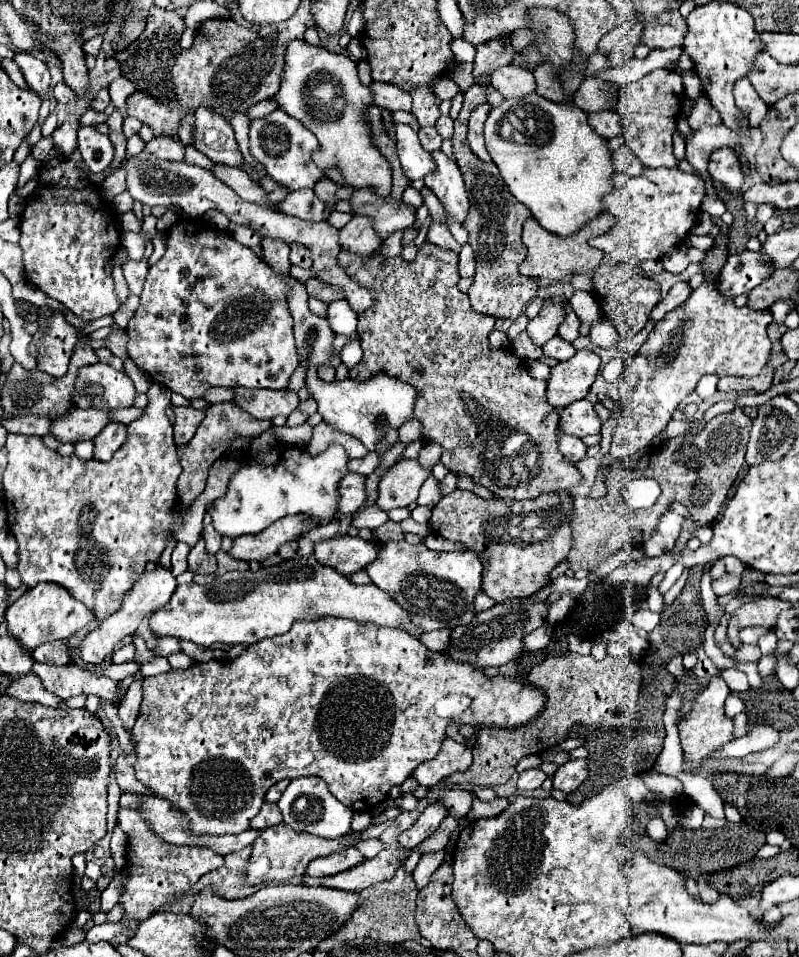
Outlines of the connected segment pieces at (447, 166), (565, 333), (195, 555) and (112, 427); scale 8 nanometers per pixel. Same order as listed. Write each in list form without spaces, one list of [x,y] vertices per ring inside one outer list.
[[[431,151],[435,161],[435,169],[423,177],[425,185],[437,195],[443,203],[445,211],[449,211],[459,223],[463,223],[465,213],[469,211],[469,199],[465,193],[463,177],[453,159],[449,159],[443,151]]]
[[[565,303],[563,305],[565,307],[565,319],[563,319],[563,323],[559,325],[559,337],[561,339],[565,339],[565,341],[569,341],[569,343],[573,343],[577,337],[579,337],[579,317],[575,315],[575,311],[571,309],[571,305],[569,303]]]
[[[199,539],[197,545],[189,553],[189,571],[193,571],[193,573],[215,573],[215,569],[217,569],[215,555],[207,553],[205,541]]]
[[[109,423],[97,437],[95,437],[95,459],[109,461],[113,453],[127,441],[127,425],[123,423]]]

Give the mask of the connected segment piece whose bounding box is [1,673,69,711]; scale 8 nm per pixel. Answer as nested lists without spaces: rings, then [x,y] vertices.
[[[25,673],[25,675],[13,675],[13,681],[11,685],[1,691],[1,693],[7,693],[19,701],[29,701],[29,703],[41,703],[41,705],[49,705],[49,707],[55,707],[55,709],[63,709],[63,711],[69,711],[67,703],[63,699],[59,699],[55,693],[49,693],[43,685],[41,685],[41,679],[33,673]]]

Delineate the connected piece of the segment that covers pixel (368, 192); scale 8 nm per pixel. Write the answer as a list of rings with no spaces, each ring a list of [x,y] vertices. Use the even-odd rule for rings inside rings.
[[[359,189],[349,199],[355,215],[373,217],[373,227],[379,237],[407,229],[415,223],[415,209],[393,195],[379,195],[375,189]]]

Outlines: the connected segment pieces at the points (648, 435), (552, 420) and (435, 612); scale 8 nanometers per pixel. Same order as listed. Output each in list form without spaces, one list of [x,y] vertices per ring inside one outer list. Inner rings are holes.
[[[719,271],[713,273],[709,279],[705,279],[705,283],[701,283],[683,305],[679,305],[677,309],[667,313],[665,319],[661,319],[655,325],[649,339],[643,343],[643,347],[631,361],[629,371],[619,385],[621,417],[617,419],[609,453],[615,459],[625,459],[635,455],[641,449],[651,447],[653,437],[657,437],[667,427],[677,405],[689,393],[695,391],[695,387],[703,375],[709,375],[709,373],[715,373],[719,377],[723,377],[723,375],[737,375],[737,377],[757,375],[769,359],[771,341],[767,337],[767,325],[771,321],[773,321],[773,313],[769,309],[755,311],[749,307],[737,307],[733,299],[725,297],[719,291]]]
[[[425,241],[415,257],[415,261],[405,261],[401,255],[397,257],[385,257],[385,255],[369,255],[365,259],[359,261],[359,255],[357,253],[349,253],[349,251],[341,251],[339,253],[339,263],[343,265],[343,269],[347,269],[347,273],[357,279],[361,285],[377,291],[377,305],[373,305],[373,309],[365,311],[359,315],[359,337],[361,337],[361,347],[363,347],[363,359],[349,371],[349,379],[353,381],[369,381],[373,375],[377,373],[385,373],[389,377],[397,377],[401,381],[407,381],[411,385],[415,385],[419,389],[419,397],[415,401],[415,409],[413,409],[413,417],[421,423],[421,441],[425,443],[437,443],[443,447],[443,455],[441,455],[441,461],[443,465],[453,471],[453,473],[465,473],[469,475],[475,483],[487,487],[493,495],[497,497],[507,497],[507,499],[535,499],[539,497],[541,493],[545,491],[569,491],[575,483],[581,481],[581,473],[559,453],[557,449],[557,441],[555,441],[555,429],[557,429],[557,423],[559,423],[559,413],[557,409],[547,401],[547,381],[541,381],[541,379],[533,379],[529,373],[527,373],[527,367],[525,363],[513,353],[511,347],[503,347],[503,349],[489,349],[489,343],[487,343],[487,337],[489,333],[495,329],[495,317],[493,315],[483,315],[483,313],[477,313],[471,303],[469,303],[469,297],[465,293],[459,291],[457,283],[459,283],[459,275],[457,275],[457,253],[453,251],[445,251],[445,249],[439,249],[437,245]],[[513,433],[521,433],[523,439],[521,443],[517,441],[509,441],[509,437]]]
[[[405,539],[381,543],[377,559],[365,567],[365,573],[371,577],[371,581],[389,597],[393,597],[393,601],[397,601],[409,613],[413,625],[419,627],[421,631],[453,629],[457,625],[469,623],[475,617],[473,597],[481,589],[481,571],[483,571],[483,565],[473,551],[451,551],[451,553],[431,551],[423,543],[411,545]]]

